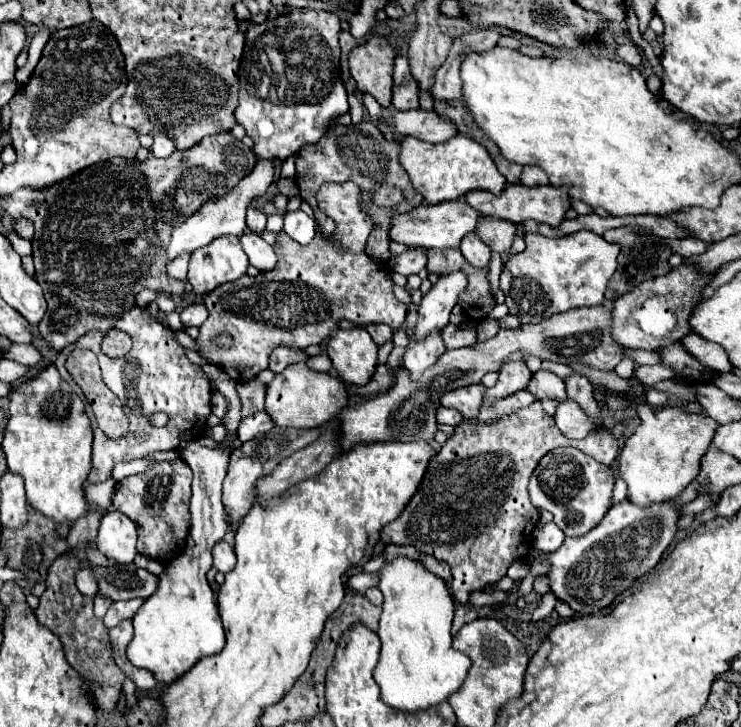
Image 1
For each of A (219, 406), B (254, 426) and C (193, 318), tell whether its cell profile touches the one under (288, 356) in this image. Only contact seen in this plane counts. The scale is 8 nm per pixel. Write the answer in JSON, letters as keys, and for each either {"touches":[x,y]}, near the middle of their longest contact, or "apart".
{"A":"apart","B":"apart","C":"apart"}

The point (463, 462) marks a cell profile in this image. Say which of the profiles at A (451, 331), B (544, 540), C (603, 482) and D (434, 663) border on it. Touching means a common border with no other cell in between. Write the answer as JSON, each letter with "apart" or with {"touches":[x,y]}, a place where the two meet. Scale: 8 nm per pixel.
{"A":"apart","B":{"touches":[532,532]},"C":{"touches":[549,451]},"D":{"touches":[451,595]}}

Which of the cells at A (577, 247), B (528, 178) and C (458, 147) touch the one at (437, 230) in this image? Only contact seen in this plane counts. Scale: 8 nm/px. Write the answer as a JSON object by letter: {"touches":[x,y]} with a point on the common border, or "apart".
{"A":"apart","B":"apart","C":{"touches":[442,201]}}

